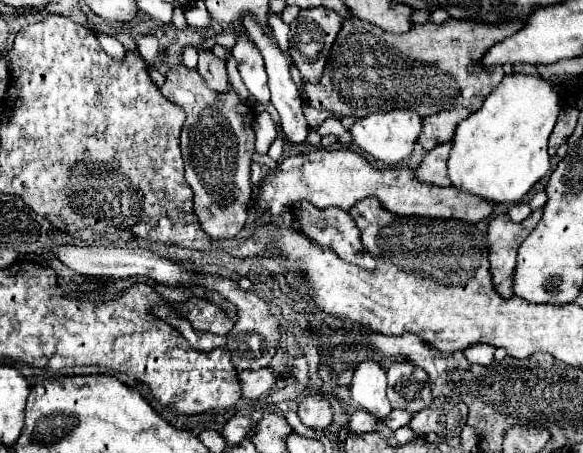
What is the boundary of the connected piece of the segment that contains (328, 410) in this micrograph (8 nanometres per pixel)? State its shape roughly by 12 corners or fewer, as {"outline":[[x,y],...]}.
{"outline":[[323,393],[307,395],[299,419],[311,429],[333,423],[333,407]]}

